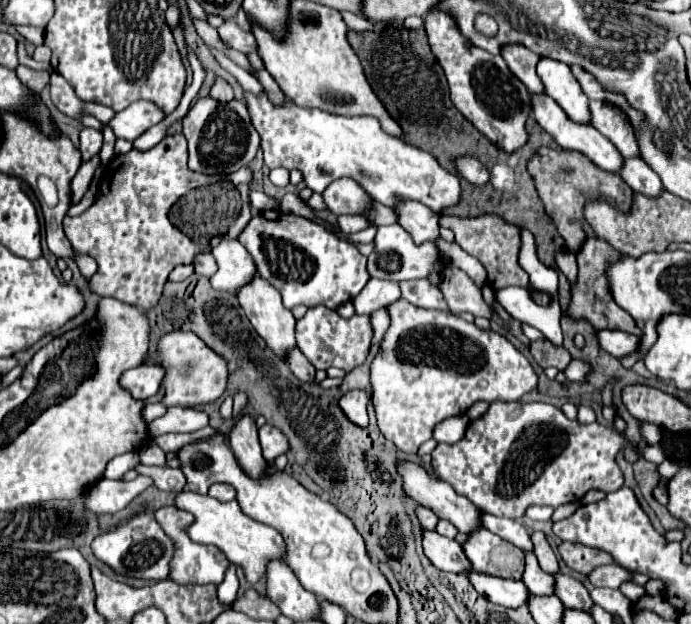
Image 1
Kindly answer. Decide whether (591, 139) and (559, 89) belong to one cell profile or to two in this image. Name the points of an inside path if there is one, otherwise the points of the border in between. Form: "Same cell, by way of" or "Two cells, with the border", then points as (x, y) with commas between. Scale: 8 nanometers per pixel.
Two cells, with the border (545, 94), (554, 99), (572, 121), (582, 125), (591, 124)

